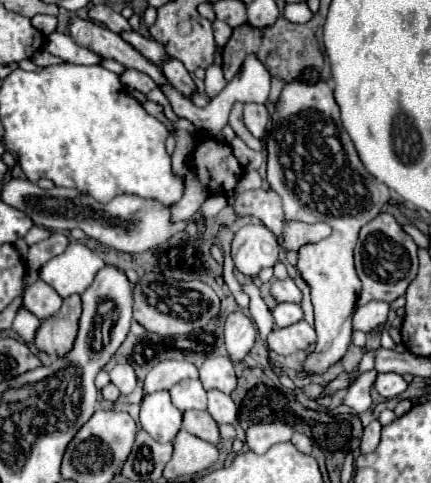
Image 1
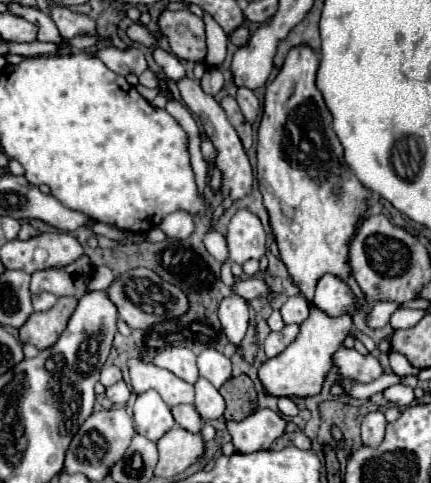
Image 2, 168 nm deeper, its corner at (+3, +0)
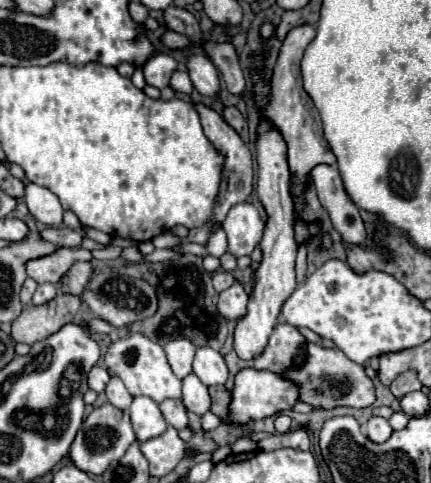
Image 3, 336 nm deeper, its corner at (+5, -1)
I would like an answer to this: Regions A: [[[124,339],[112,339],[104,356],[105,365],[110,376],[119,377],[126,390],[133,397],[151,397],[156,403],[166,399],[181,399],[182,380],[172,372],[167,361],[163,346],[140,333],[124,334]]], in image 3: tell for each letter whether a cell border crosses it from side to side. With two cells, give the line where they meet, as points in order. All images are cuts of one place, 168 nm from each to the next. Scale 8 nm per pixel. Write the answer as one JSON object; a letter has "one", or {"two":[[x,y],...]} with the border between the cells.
{"A":"one"}

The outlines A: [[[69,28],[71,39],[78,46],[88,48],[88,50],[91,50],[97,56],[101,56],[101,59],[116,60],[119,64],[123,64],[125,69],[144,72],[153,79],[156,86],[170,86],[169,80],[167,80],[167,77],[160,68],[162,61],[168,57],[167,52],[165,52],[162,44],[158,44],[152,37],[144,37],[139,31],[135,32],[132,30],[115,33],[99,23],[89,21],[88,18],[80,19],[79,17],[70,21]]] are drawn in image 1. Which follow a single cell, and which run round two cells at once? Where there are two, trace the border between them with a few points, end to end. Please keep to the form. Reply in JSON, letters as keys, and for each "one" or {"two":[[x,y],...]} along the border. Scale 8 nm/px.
{"A":{"two":[[120,33],[142,55],[159,65]]}}

